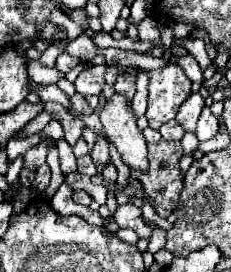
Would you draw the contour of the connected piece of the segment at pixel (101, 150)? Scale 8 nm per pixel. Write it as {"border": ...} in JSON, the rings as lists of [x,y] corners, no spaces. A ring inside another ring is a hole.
{"border":[[[97,136],[97,142],[95,142],[93,150],[91,150],[91,158],[93,158],[95,166],[99,166],[99,168],[105,168],[109,164],[109,148],[107,148],[105,138]]]}

